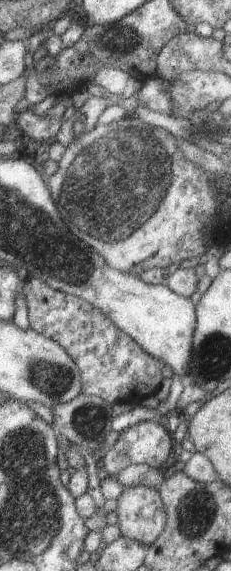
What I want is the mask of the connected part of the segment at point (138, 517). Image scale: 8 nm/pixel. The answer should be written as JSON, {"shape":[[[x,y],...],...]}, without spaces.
{"shape":[[[126,486],[124,494],[118,499],[117,512],[120,515],[120,536],[137,540],[149,547],[160,538],[168,526],[168,510],[157,488]]]}

